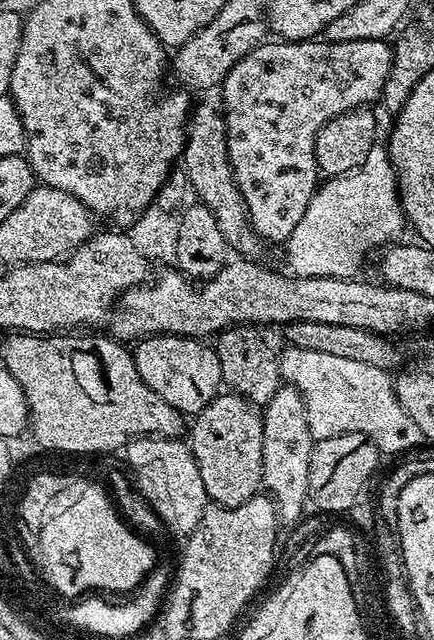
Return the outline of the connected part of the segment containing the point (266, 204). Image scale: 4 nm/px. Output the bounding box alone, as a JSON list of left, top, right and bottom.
[219,40,393,243]

